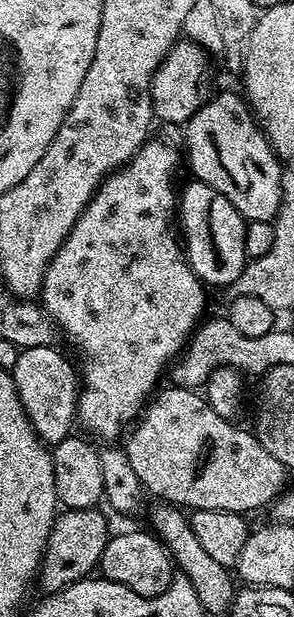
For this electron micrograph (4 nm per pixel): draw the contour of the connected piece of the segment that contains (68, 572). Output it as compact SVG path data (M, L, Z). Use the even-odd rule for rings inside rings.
M93 507L66 509L55 518L40 568L43 592L62 591L68 585L95 574L102 561L104 545L112 534L109 521L99 511Z

